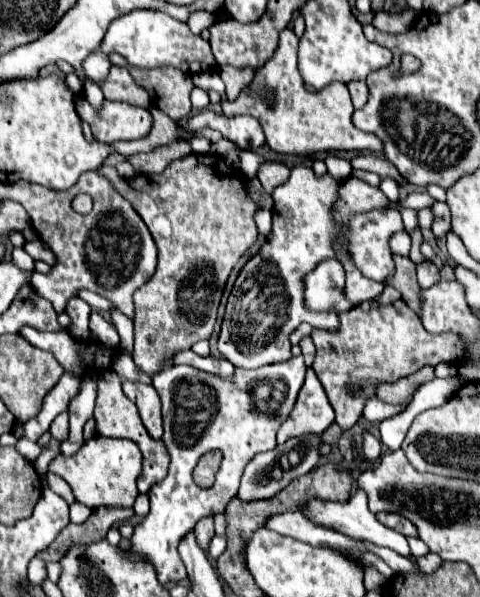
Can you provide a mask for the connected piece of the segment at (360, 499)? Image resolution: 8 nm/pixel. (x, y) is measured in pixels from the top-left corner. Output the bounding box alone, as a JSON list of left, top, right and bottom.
[299,489,411,557]

